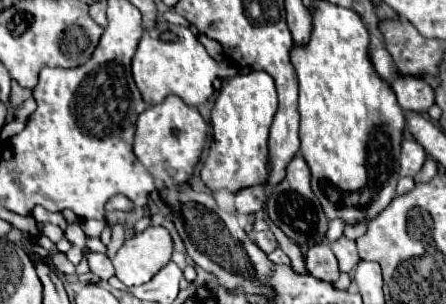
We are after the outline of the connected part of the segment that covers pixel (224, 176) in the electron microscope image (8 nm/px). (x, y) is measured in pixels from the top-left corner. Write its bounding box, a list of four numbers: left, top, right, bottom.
[200,71,278,193]

